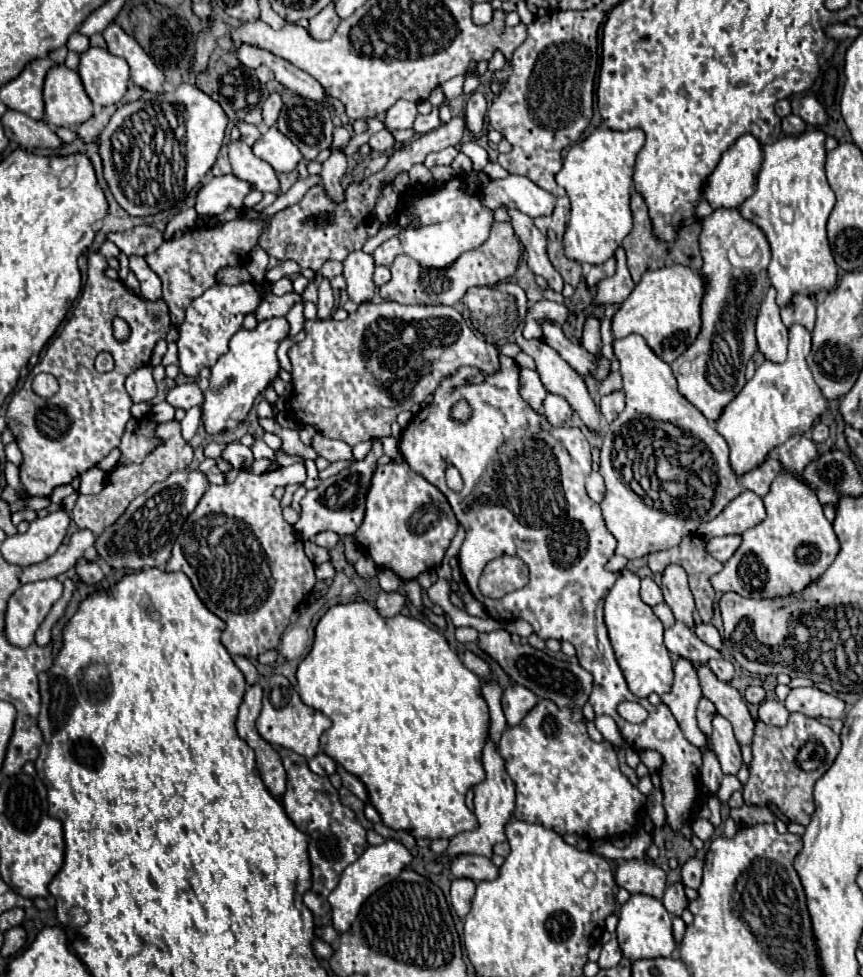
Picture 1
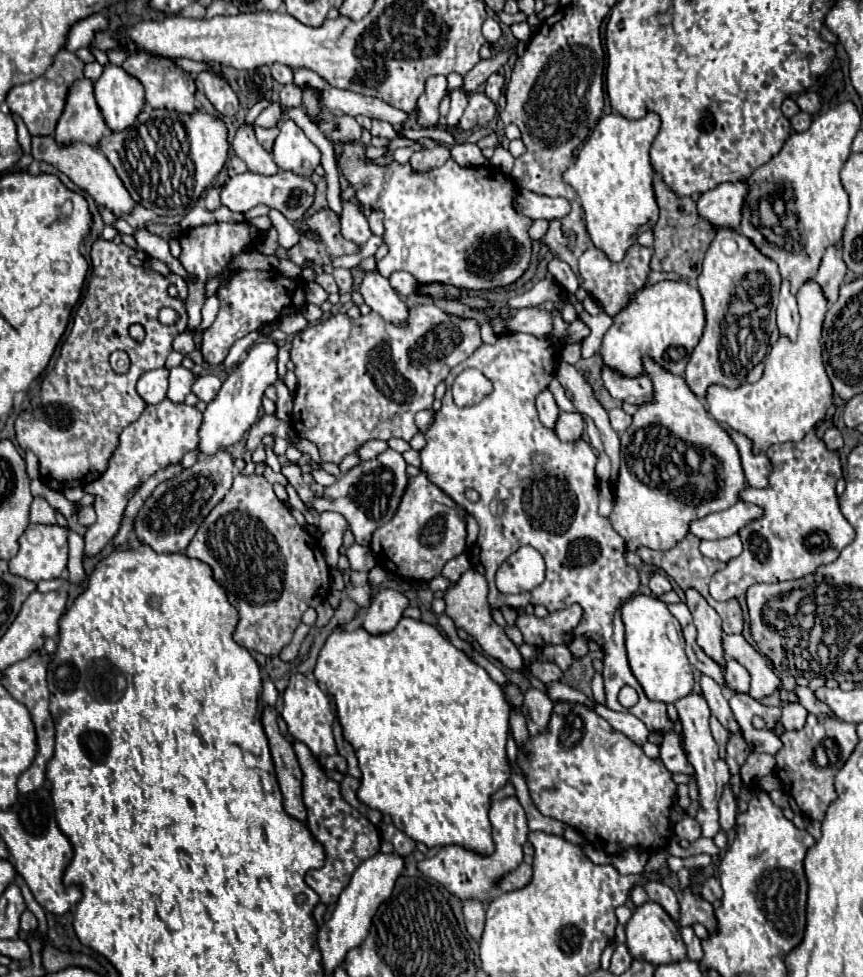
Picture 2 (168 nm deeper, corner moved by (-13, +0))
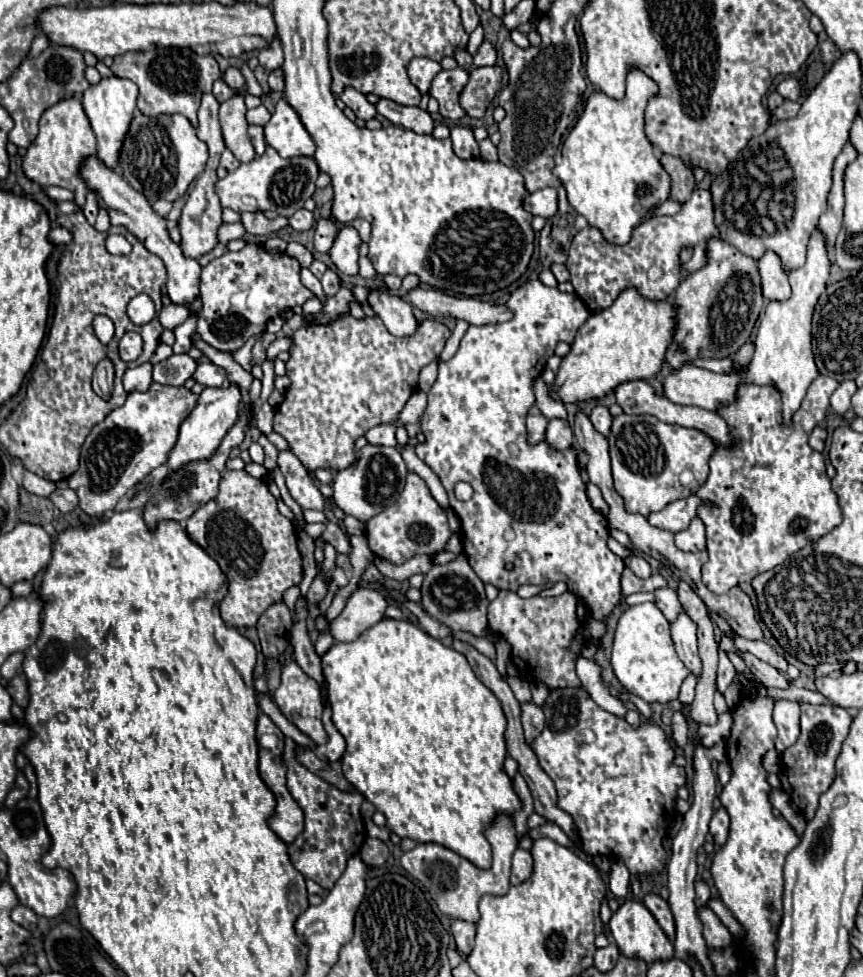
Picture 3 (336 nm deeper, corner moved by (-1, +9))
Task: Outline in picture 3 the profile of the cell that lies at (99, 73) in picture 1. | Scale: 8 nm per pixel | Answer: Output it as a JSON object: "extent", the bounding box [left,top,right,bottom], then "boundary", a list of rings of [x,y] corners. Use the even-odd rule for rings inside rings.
{"extent":[82,77,138,169],"boundary":[[[120,77],[102,79],[98,85],[92,85],[82,97],[84,111],[98,139],[98,159],[108,169],[118,167],[118,153],[122,151],[122,137],[126,137],[126,129],[130,129],[130,121],[134,119],[134,113],[136,113],[136,97],[138,97],[138,87],[132,81],[120,79]]]}

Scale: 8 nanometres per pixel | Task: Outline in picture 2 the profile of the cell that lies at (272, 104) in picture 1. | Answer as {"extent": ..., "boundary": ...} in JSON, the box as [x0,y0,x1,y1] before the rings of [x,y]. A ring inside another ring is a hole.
{"extent":[280,84,302,108],"boundary":[[[286,84],[280,92],[280,102],[284,108],[294,108],[294,106],[302,106],[302,90],[296,88],[294,84]]]}

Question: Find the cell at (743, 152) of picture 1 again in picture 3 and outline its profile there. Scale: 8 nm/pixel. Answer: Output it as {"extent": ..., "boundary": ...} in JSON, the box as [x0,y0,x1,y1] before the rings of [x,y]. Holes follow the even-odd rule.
{"extent":[566,191,718,313],"boundary":[[[694,191],[692,197],[682,205],[682,211],[676,215],[656,215],[640,223],[632,241],[626,245],[608,243],[602,233],[594,227],[582,229],[568,251],[566,267],[572,275],[570,283],[576,289],[576,295],[586,303],[592,313],[600,313],[612,305],[612,301],[624,291],[634,287],[642,297],[650,301],[662,301],[670,297],[682,281],[680,251],[694,247],[696,243],[706,243],[712,237],[718,237],[718,227],[714,225],[714,209],[710,191]]]}

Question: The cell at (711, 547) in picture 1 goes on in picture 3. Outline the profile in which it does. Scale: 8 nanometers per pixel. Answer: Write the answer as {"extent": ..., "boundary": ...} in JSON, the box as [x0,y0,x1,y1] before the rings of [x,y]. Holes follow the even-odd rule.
{"extent":[674,517,706,553],"boundary":[[[694,517],[694,521],[688,525],[688,529],[678,531],[674,535],[676,547],[680,551],[686,551],[686,553],[690,553],[690,551],[702,551],[702,549],[706,549],[706,535],[704,533],[706,533],[704,531],[704,523],[698,517]]]}

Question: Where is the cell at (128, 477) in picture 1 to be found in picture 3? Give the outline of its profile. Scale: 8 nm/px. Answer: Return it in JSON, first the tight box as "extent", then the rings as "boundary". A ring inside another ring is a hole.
{"extent":[50,489,78,513],"boundary":[[[56,489],[52,495],[50,495],[50,501],[62,511],[62,513],[68,513],[72,511],[76,505],[78,505],[78,497],[72,489]]]}

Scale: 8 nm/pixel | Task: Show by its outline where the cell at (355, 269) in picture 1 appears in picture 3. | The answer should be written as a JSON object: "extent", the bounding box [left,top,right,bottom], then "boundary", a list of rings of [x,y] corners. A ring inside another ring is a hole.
{"extent":[368,293,418,337],"boundary":[[[372,293],[368,297],[368,303],[372,305],[372,309],[376,311],[376,315],[382,319],[382,323],[386,325],[386,329],[392,335],[408,337],[416,331],[418,321],[412,313],[412,307],[406,301],[402,301],[400,297]]]}

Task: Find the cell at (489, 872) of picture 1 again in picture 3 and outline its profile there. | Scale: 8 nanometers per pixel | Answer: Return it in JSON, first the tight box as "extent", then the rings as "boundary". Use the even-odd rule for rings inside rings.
{"extent":[510,849,534,885],"boundary":[[[516,849],[514,857],[512,857],[512,877],[510,877],[510,885],[520,885],[522,881],[530,879],[532,871],[534,871],[534,859],[532,859],[530,851]]]}

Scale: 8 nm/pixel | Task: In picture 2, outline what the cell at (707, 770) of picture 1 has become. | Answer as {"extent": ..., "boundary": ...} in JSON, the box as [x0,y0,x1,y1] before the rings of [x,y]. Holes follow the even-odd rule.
{"extent":[718,782,736,832],"boundary":[[[728,782],[724,786],[724,792],[722,792],[722,798],[720,798],[720,804],[718,804],[718,812],[720,812],[720,826],[724,832],[728,832],[734,822],[736,822],[736,798],[734,798],[734,792],[732,792],[732,784]]]}

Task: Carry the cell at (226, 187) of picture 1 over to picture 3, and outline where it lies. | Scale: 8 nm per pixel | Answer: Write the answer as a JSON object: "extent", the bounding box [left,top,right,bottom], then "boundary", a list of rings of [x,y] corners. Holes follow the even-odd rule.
{"extent":[216,147,318,217],"boundary":[[[268,147],[268,153],[256,157],[250,163],[242,163],[236,171],[228,173],[216,183],[216,193],[224,207],[230,207],[238,213],[244,211],[274,211],[284,217],[292,217],[298,209],[304,207],[304,201],[310,199],[316,191],[318,165],[312,157],[292,157],[284,159],[274,149]]]}

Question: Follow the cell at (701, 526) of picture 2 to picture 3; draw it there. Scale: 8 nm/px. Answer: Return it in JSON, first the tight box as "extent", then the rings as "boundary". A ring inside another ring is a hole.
{"extent":[648,495,700,533],"boundary":[[[690,495],[686,499],[678,499],[674,503],[666,505],[662,511],[650,513],[648,515],[648,523],[658,527],[658,529],[672,531],[672,533],[682,531],[696,517],[696,507],[698,505],[700,505],[700,499],[696,495]]]}

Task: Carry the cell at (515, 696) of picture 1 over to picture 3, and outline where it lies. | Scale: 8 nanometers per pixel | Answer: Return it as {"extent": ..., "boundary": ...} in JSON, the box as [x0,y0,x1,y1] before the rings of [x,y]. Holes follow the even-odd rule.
{"extent":[522,703,544,745],"boundary":[[[534,703],[522,705],[522,729],[524,729],[524,739],[528,745],[538,737],[538,733],[542,733],[544,713],[538,705],[534,705]]]}

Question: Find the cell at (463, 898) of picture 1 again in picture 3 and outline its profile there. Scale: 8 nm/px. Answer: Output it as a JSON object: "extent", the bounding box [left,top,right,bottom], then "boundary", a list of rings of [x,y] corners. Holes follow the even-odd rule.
{"extent":[452,919,476,955],"boundary":[[[454,919],[452,921],[452,937],[456,941],[456,947],[462,955],[470,955],[472,949],[474,949],[474,937],[476,937],[476,925],[472,923],[466,923],[466,921],[460,921],[460,919]]]}

